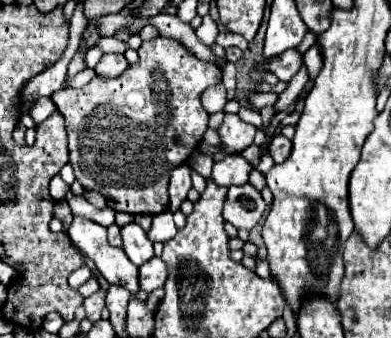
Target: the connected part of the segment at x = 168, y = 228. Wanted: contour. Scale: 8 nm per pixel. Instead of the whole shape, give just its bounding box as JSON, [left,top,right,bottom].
[147,210,177,242]

